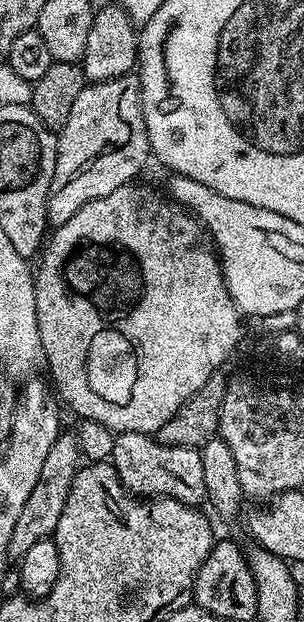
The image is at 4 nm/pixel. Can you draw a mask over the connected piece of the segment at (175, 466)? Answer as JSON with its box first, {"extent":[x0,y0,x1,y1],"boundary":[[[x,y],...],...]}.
{"extent":[110,432,206,506],"boundary":[[[121,432],[113,442],[110,462],[116,467],[118,478],[124,487],[133,494],[159,494],[171,496],[173,500],[193,506],[203,505],[206,500],[206,482],[202,478],[202,458],[199,448],[183,448],[182,446],[166,446],[156,440],[155,435],[147,432]]]}

